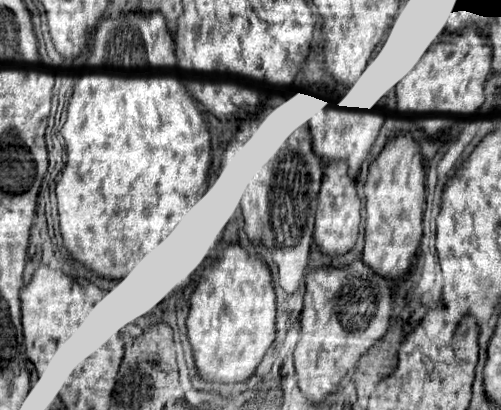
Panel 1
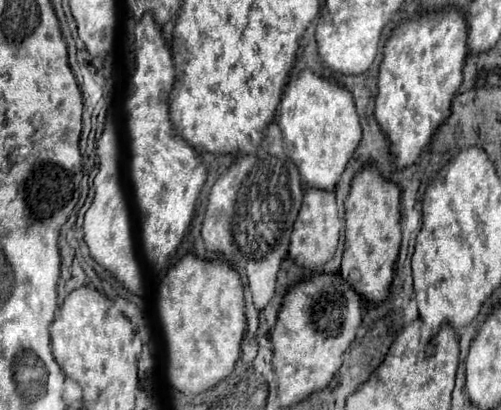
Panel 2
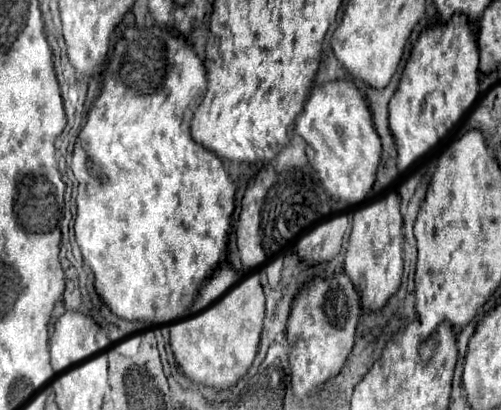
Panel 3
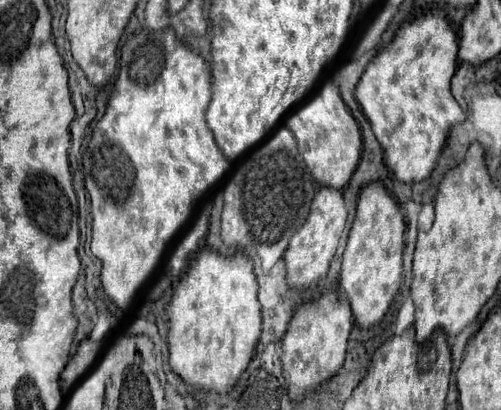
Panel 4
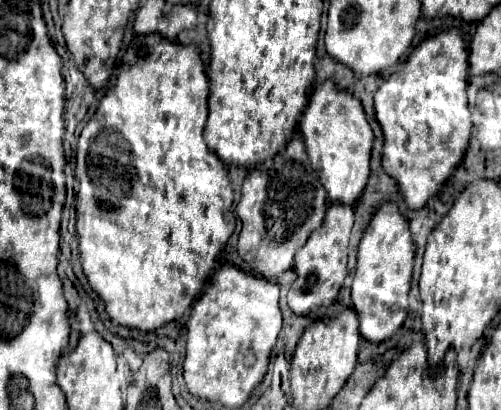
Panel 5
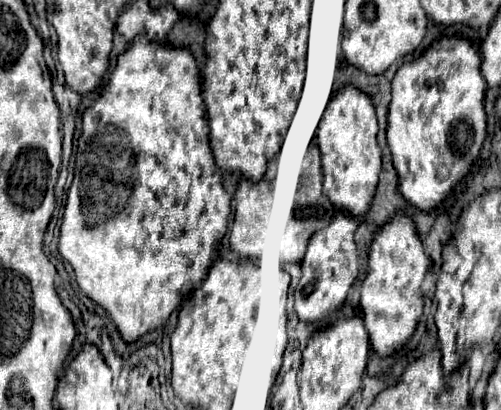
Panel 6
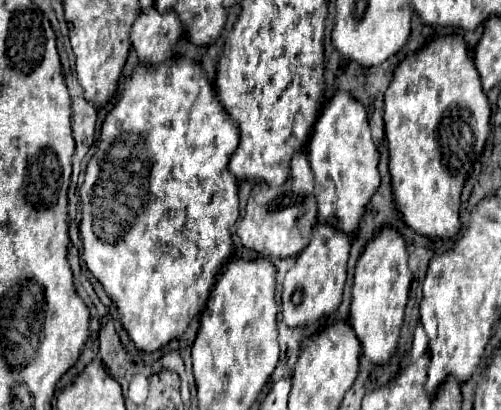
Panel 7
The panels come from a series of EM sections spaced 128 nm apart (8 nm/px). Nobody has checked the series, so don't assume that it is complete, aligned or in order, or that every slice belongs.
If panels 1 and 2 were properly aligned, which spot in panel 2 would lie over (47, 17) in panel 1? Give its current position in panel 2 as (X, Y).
(66, 0)

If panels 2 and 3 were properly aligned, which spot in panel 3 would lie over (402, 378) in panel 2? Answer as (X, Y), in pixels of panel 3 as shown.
(401, 371)

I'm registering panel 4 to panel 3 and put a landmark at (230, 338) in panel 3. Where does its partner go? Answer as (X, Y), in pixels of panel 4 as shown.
(223, 338)

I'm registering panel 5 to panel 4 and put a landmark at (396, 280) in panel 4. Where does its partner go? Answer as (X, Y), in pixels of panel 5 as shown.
(406, 287)

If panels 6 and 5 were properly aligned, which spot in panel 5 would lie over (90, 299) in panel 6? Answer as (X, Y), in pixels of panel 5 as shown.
(101, 300)

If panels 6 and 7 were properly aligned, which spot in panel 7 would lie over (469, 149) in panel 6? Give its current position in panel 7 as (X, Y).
(464, 148)

